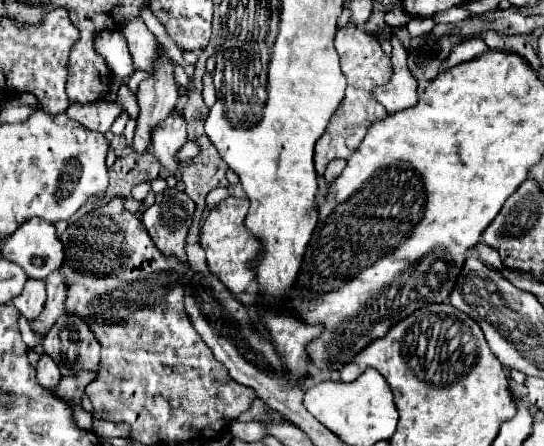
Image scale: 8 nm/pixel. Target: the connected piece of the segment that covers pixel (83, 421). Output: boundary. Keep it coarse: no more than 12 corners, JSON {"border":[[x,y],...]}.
{"border":[[73,407],[75,423],[91,429],[91,415],[83,407]]}

